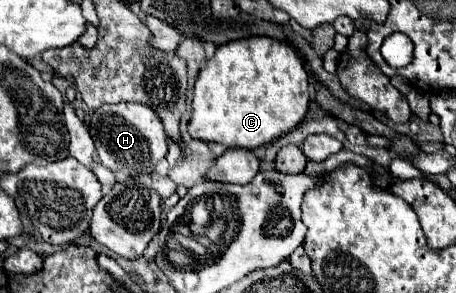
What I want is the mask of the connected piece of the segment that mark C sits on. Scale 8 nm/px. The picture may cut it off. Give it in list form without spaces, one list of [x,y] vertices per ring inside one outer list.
[[[251,36],[221,44],[205,68],[201,68],[193,90],[193,114],[189,120],[189,134],[205,142],[223,142],[225,146],[239,146],[255,150],[279,134],[293,130],[309,112],[309,74],[303,60],[293,46],[267,36]]]

